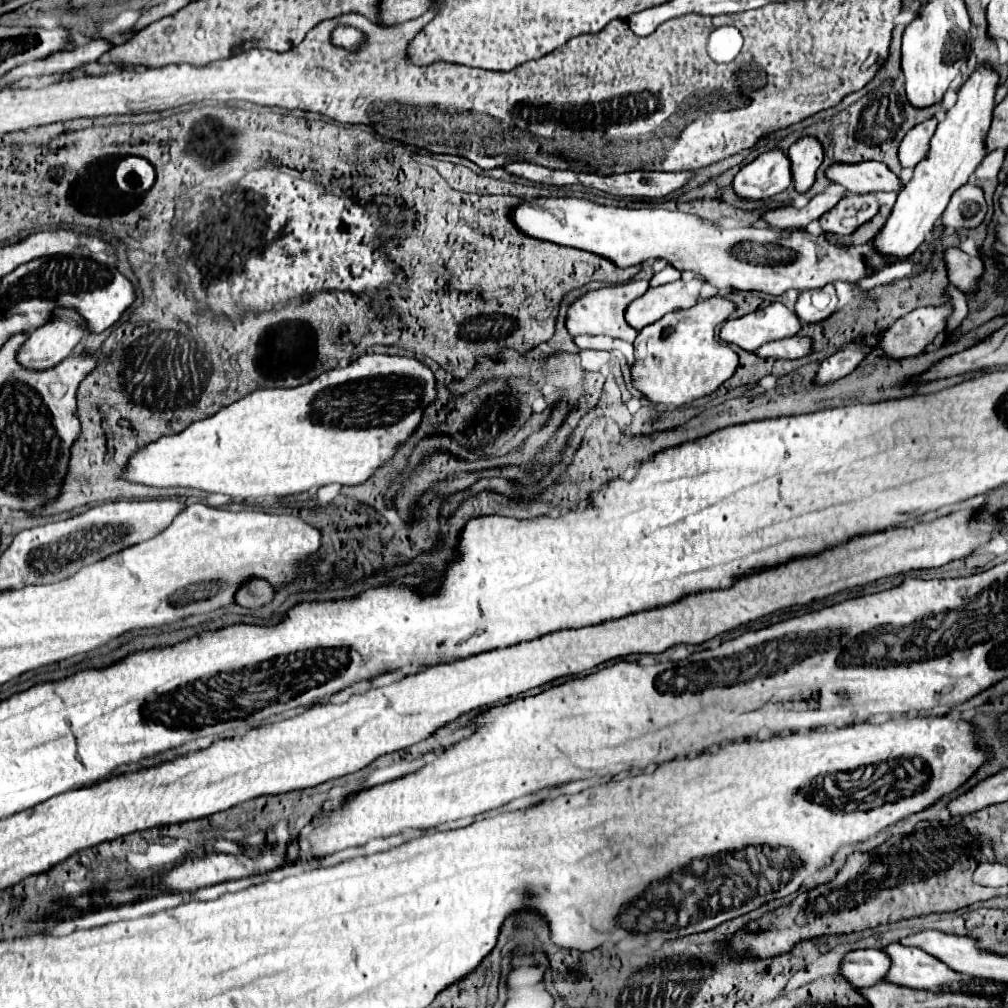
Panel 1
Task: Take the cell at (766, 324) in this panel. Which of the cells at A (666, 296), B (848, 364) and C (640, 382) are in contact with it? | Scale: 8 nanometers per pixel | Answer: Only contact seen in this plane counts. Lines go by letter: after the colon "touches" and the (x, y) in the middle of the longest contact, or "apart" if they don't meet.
A: apart
B: apart
C: touches (719, 329)

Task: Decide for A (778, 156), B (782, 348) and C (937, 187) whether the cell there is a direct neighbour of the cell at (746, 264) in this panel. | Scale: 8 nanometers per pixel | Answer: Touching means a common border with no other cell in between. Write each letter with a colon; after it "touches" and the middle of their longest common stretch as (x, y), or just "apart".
A: apart
B: apart
C: touches (865, 263)

